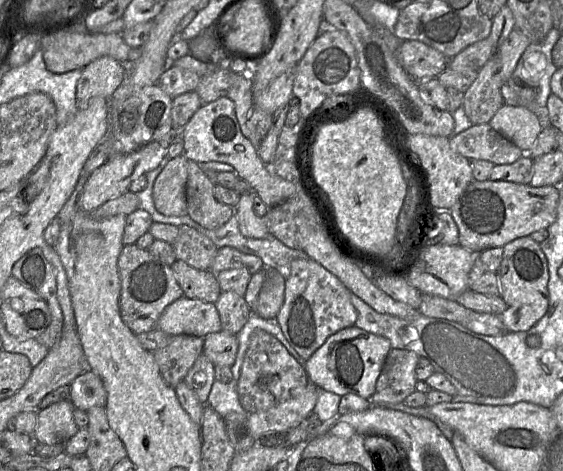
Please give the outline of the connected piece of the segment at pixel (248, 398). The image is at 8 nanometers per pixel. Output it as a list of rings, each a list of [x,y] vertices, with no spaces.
[[[255,330],[243,358],[237,391],[240,403],[247,413],[266,411],[291,397],[291,391],[305,387],[308,375],[305,368],[291,356],[283,344],[264,330]]]

